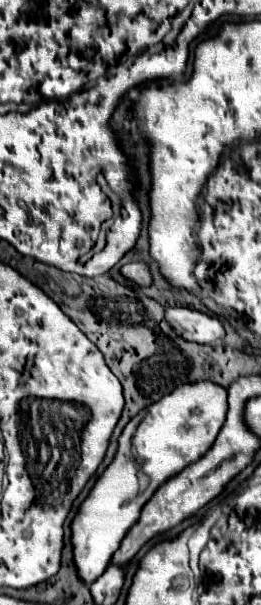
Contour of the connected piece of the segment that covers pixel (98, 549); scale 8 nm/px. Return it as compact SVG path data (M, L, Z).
M193 382L183 384L175 388L171 394L163 396L159 402L151 404L149 408L141 410L123 430L119 438L119 448L113 458L113 462L107 466L107 470L101 474L101 478L95 482L89 496L81 502L73 522L71 522L71 544L73 544L73 564L77 568L77 576L83 584L93 584L109 566L109 556L117 550L117 544L121 544L121 536L129 532L129 528L135 524L141 508L145 506L145 500L153 496L153 492L165 482L169 476L181 472L189 462L199 460L217 438L217 432L221 430L225 422L227 412L227 390L213 382Z

